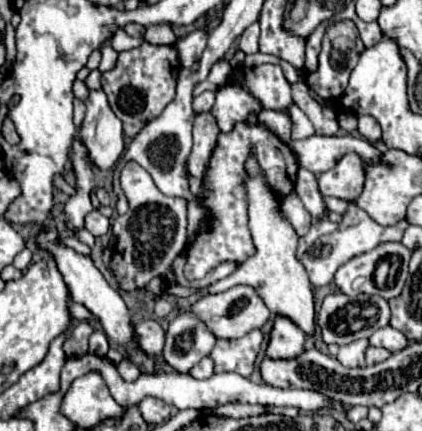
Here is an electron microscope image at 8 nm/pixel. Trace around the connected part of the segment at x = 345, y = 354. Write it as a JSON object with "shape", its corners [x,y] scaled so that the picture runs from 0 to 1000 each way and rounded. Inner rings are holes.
{"shape":[[[844,789],[834,798],[806,803],[801,835],[820,854],[848,854],[865,849],[865,814],[872,807],[872,789]]]}

